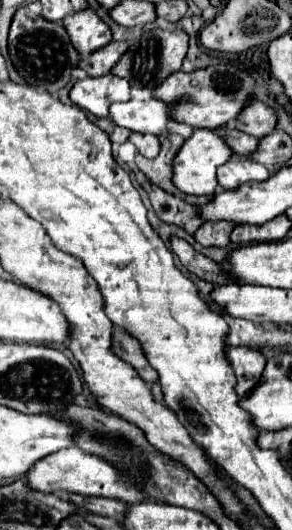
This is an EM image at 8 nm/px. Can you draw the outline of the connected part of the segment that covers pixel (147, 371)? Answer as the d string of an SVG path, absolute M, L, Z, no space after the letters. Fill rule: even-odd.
M114 326L114 336L112 338L114 338L116 354L122 356L122 360L130 362L138 370L138 374L144 382L150 384L150 382L158 380L158 372L150 366L144 350L142 350L142 344L134 336L130 336L124 328Z

